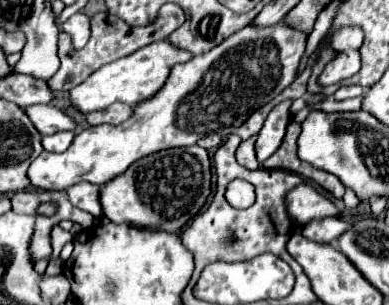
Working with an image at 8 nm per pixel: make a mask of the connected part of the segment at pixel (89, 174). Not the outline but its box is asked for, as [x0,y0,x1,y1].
[27,21,307,189]

